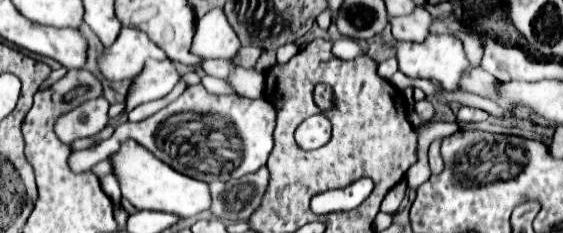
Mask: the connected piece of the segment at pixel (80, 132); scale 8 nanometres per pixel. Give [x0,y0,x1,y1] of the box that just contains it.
[54,97,109,143]

